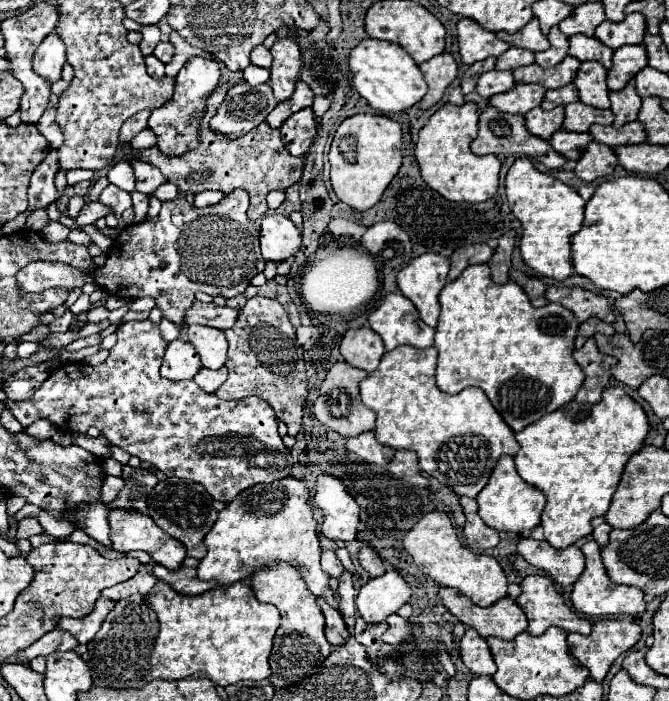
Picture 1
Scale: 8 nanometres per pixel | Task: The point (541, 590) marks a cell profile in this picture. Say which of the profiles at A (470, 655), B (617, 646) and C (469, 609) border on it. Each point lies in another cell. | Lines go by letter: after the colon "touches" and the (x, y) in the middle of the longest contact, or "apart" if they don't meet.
A: apart
B: touches (582, 633)
C: touches (523, 613)

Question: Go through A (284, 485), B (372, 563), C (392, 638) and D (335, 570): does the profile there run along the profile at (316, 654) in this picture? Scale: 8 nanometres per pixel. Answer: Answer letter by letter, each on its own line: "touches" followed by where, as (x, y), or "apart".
A: touches (291, 565)
B: apart
C: apart
D: apart

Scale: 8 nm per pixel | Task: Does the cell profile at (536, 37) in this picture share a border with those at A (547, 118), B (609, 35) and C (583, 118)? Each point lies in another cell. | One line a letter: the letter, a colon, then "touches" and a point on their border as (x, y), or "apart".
A: apart
B: apart
C: apart

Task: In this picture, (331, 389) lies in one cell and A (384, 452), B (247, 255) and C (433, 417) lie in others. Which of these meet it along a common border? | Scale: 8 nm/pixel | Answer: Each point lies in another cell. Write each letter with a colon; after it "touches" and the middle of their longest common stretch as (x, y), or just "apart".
A: touches (361, 433)
B: apart
C: touches (365, 404)

